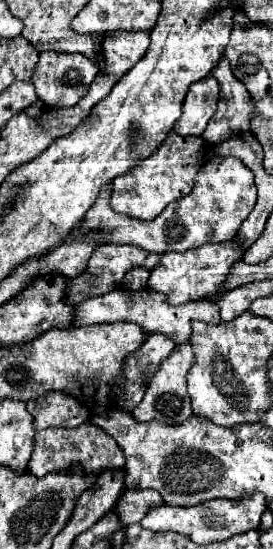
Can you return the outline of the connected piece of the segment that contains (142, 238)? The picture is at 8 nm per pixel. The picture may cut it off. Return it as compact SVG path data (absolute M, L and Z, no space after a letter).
M233 156L213 158L205 162L201 166L201 172L197 172L191 194L167 204L167 208L151 222L113 212L109 206L111 188L105 186L101 188L97 204L93 204L93 208L85 214L85 220L81 220L81 224L71 232L71 238L83 238L89 232L99 232L103 244L129 244L157 254L187 252L187 248L199 248L207 242L233 240L241 222L249 216L257 201L255 176L241 170L245 170L245 164Z

